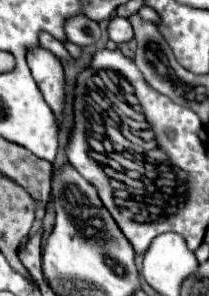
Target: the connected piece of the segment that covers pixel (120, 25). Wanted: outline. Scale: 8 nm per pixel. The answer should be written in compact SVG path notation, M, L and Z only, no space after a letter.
M116 16L108 24L108 36L116 44L124 44L124 42L130 42L134 38L134 32L132 32L132 26L130 26L130 22L126 18Z

